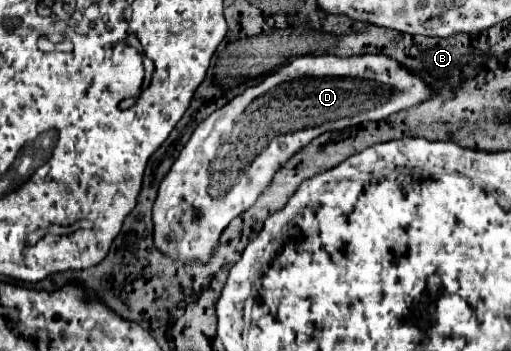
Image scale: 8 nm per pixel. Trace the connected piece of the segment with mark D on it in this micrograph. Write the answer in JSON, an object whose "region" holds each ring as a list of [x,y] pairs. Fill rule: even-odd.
{"region":[[[309,54],[295,58],[287,66],[281,66],[279,70],[267,74],[257,86],[245,88],[229,104],[215,110],[195,128],[193,136],[189,138],[159,186],[159,196],[153,206],[155,246],[173,260],[207,262],[217,248],[223,228],[227,228],[233,218],[243,214],[261,196],[261,192],[271,184],[277,170],[299,148],[327,130],[341,130],[345,126],[367,120],[383,120],[393,112],[415,106],[417,100],[425,102],[431,94],[433,88],[429,88],[417,74],[401,68],[393,58],[383,54],[365,54],[351,58]],[[227,144],[235,146],[235,154],[231,154],[231,150],[223,150],[223,154],[217,154],[219,148]]]}

